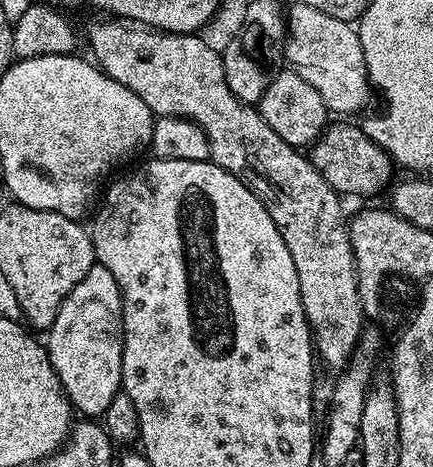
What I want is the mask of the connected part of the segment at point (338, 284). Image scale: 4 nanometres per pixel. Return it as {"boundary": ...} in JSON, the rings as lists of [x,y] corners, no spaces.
{"boundary":[[[112,16],[93,22],[89,26],[89,50],[92,61],[100,66],[101,71],[111,80],[131,88],[143,104],[157,118],[185,118],[188,122],[196,122],[209,141],[209,156],[216,166],[221,166],[231,176],[238,178],[254,196],[267,208],[267,216],[275,220],[275,228],[279,228],[279,236],[283,236],[283,244],[287,244],[287,252],[291,252],[291,260],[295,260],[295,272],[299,272],[299,292],[303,300],[303,312],[309,321],[311,337],[315,345],[315,354],[333,369],[333,372],[344,370],[353,351],[357,348],[357,340],[363,333],[361,325],[367,322],[364,306],[359,300],[361,283],[357,273],[357,261],[351,248],[347,214],[341,211],[342,199],[319,176],[312,161],[305,158],[300,149],[287,144],[263,120],[260,109],[256,105],[239,100],[235,92],[227,86],[225,69],[221,59],[222,51],[208,46],[203,39],[192,34],[166,34],[154,30],[151,26],[142,26],[140,22],[118,20]]]}

